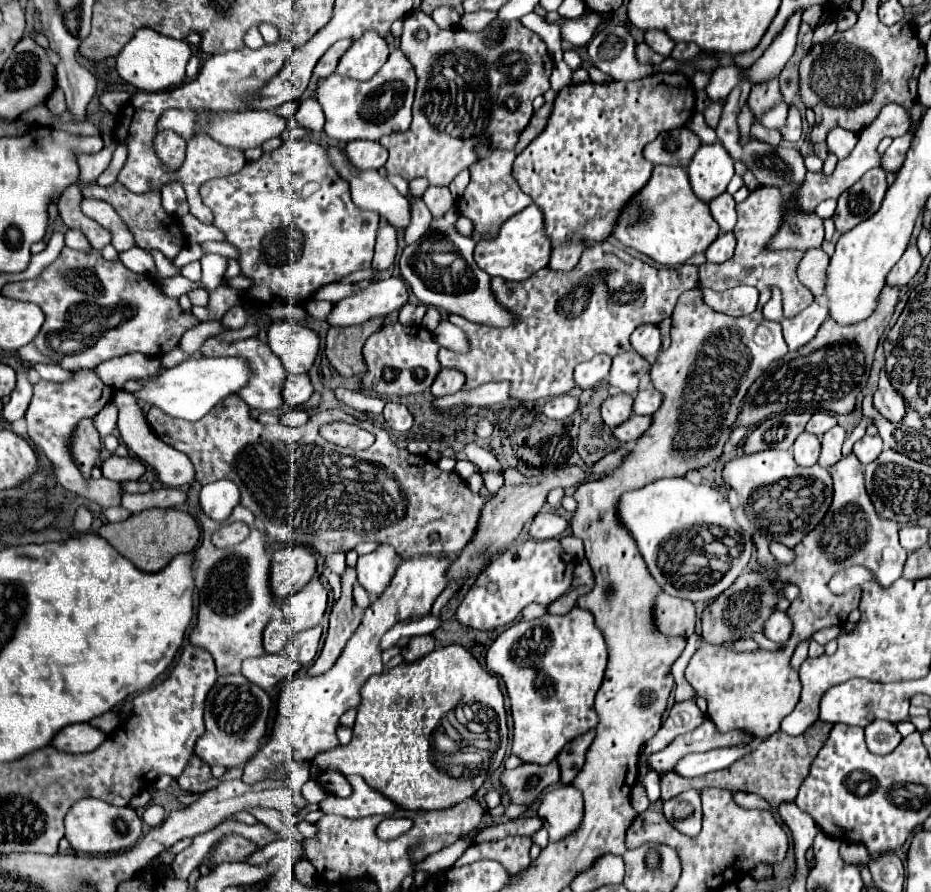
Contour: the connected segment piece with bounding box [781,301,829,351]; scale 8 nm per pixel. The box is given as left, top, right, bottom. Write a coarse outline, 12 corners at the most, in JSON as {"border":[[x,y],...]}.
{"border":[[813,301],[791,319],[783,319],[789,351],[807,345],[825,317],[827,307]]}

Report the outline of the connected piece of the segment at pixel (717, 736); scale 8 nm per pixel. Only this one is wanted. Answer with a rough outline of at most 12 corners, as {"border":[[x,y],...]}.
{"border":[[705,719],[649,757],[651,769],[669,769],[683,755],[709,751],[753,737],[741,731],[717,733]]}

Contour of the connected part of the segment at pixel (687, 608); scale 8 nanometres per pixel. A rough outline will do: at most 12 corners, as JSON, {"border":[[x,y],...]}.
{"border":[[673,597],[671,615],[659,615],[665,635],[689,637],[695,631],[695,605]]}

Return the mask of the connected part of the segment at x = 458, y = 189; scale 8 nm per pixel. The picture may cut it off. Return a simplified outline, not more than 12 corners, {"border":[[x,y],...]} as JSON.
{"border":[[465,169],[448,188],[454,199],[462,197],[470,173]]}

